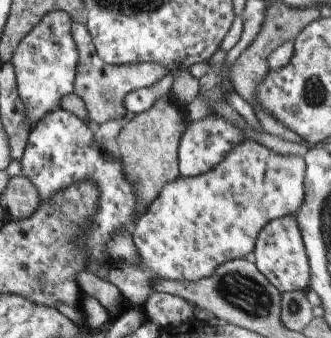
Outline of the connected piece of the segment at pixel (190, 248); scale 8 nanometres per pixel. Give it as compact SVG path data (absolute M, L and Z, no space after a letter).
M246 139L229 151L227 155L210 170L193 177L176 177L175 181L168 183L159 190L158 196L148 205L148 208L132 224L131 237L137 254L137 261L129 263L128 261L116 261L108 269L106 279L118 288L119 294L130 301L134 306L143 306L145 298L153 291L152 280L163 278L164 280L188 280L190 282L203 280L209 277L215 271L218 265L225 262L250 257L253 246L260 230L264 228L267 222L272 219L283 217L284 215L295 215L303 201L303 176L305 173L304 159L300 155L282 154L273 151L261 142L254 139Z

